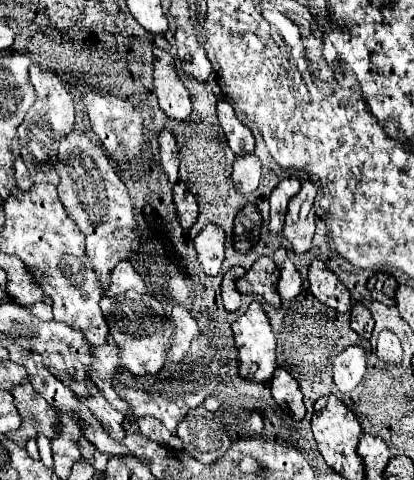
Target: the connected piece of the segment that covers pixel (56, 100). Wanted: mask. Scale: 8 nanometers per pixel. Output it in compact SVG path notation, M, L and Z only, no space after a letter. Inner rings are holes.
M33 65L29 67L31 84L37 92L37 102L29 110L25 122L19 126L19 144L21 144L21 158L25 154L37 154L39 150L39 164L51 164L51 170L55 168L57 154L55 154L55 144L71 132L71 124L77 120L77 102L71 100L71 92L67 92L67 84L55 76L55 72L45 70L43 66Z

